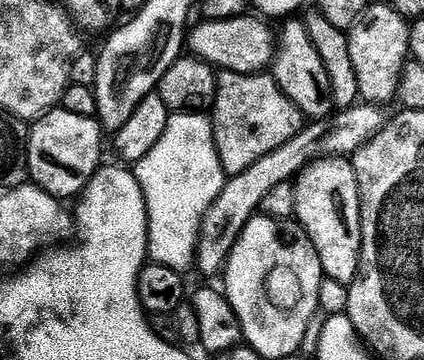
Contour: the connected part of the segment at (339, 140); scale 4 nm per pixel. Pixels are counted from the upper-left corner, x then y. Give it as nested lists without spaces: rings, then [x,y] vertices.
[[[357,105],[341,110],[331,120],[332,131],[328,131],[320,139],[320,147],[316,144],[315,126],[305,126],[286,145],[282,145],[260,161],[256,161],[246,172],[231,176],[224,184],[224,189],[218,198],[212,203],[210,209],[205,213],[203,225],[200,229],[200,241],[197,244],[196,263],[204,259],[206,247],[214,251],[218,249],[218,259],[227,259],[233,249],[233,245],[240,238],[245,225],[249,222],[255,212],[263,204],[266,194],[271,189],[282,183],[292,183],[301,169],[317,158],[321,152],[332,157],[348,157],[355,152],[381,126],[381,108],[376,105]]]

